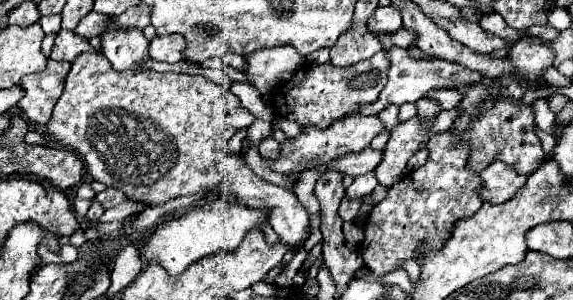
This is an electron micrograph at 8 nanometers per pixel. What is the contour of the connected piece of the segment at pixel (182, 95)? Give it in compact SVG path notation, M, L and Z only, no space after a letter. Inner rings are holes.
M92 50L80 54L72 62L72 68L66 78L64 94L58 98L52 118L46 124L46 134L62 148L74 150L80 156L80 160L86 164L88 174L96 182L122 190L130 200L140 200L160 206L172 198L194 194L208 188L216 192L218 190L234 192L238 196L238 202L250 208L268 210L268 222L272 230L280 236L284 244L294 244L294 250L300 250L300 246L296 244L304 242L306 226L310 220L306 210L302 210L302 204L298 202L296 194L258 178L238 154L234 156L226 154L228 140L238 130L250 126L254 120L256 120L254 114L240 104L238 96L234 96L224 86L206 80L204 76L174 74L174 72L160 74L153 70L118 72L112 68L106 56ZM222 182L228 182L228 186L220 188Z

